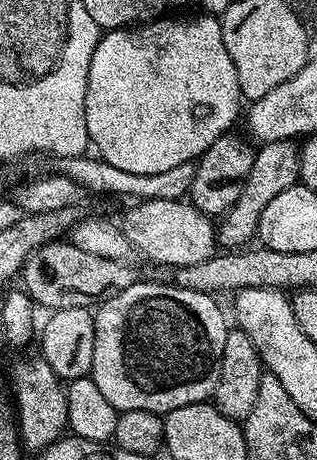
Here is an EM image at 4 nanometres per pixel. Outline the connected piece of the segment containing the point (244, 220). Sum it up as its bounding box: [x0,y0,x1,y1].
[217,140,301,249]

